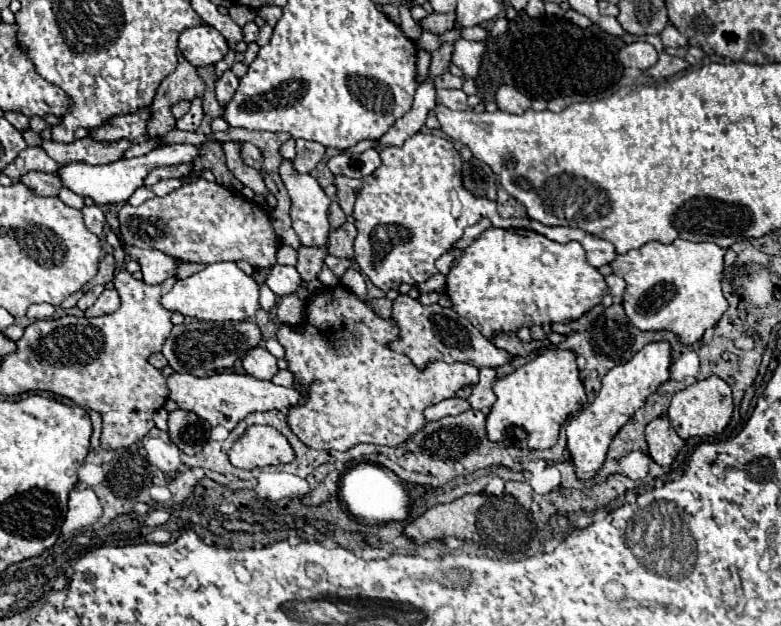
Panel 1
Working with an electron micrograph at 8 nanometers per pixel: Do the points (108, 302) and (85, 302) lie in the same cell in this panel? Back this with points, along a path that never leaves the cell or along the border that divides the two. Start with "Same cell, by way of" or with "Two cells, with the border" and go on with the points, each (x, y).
Two cells, with the border (84, 311), (96, 302), (105, 289)

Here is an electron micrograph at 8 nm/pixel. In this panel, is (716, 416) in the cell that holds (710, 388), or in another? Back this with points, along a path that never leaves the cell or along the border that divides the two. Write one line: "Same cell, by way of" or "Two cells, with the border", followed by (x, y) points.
Same cell, by way of (715, 402)

